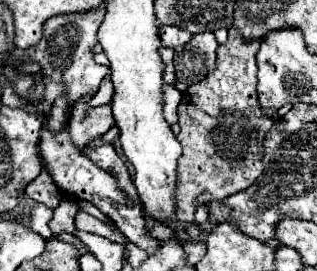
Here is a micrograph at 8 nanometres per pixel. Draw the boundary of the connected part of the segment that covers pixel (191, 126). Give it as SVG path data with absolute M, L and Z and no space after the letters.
M228 32L226 44L220 44L216 50L216 70L202 82L190 86L182 94L182 102L178 106L180 116L180 134L178 140L182 142L182 160L178 160L178 186L176 186L176 218L190 224L194 222L194 212L200 204L224 200L240 190L246 190L256 182L262 174L262 142L266 132L276 118L262 118L262 110L258 110L258 96L256 96L256 52L260 48L260 40L242 42L238 32Z

